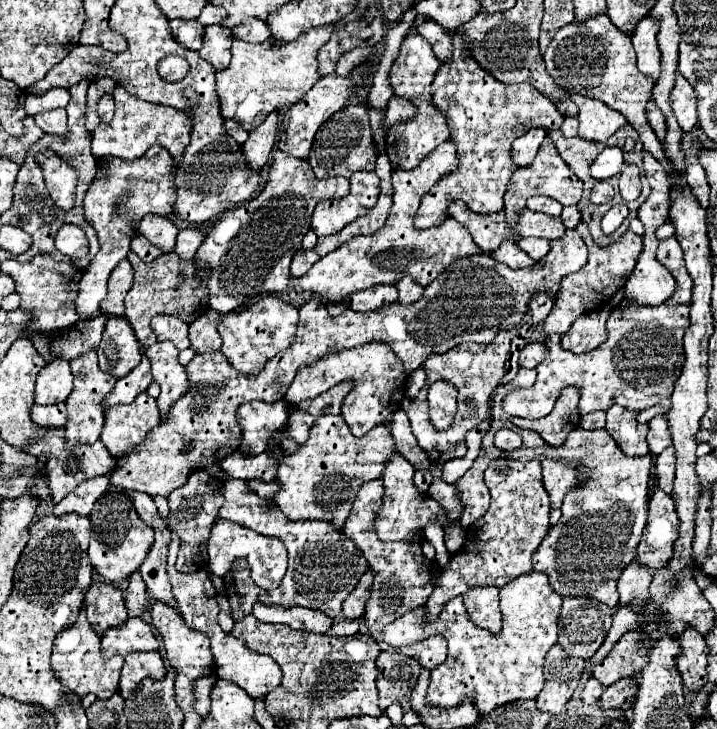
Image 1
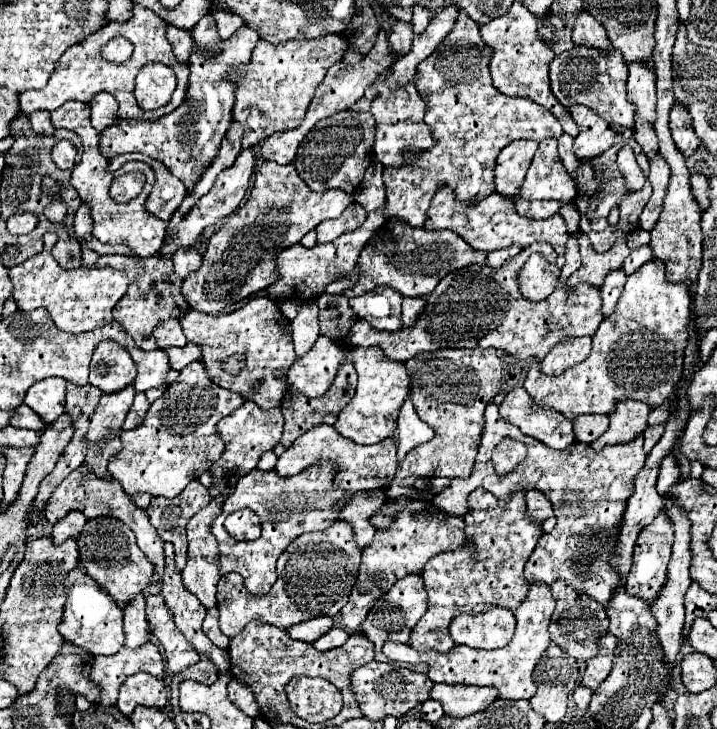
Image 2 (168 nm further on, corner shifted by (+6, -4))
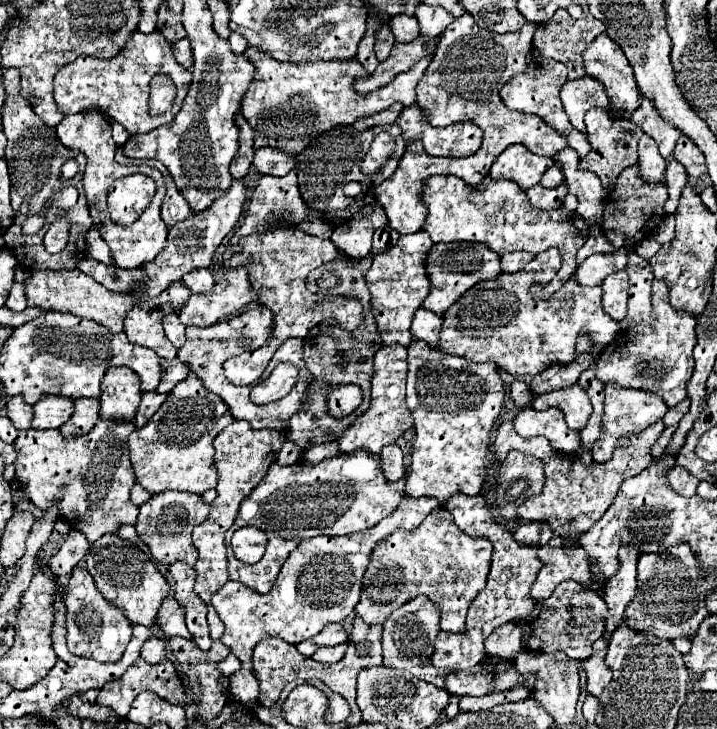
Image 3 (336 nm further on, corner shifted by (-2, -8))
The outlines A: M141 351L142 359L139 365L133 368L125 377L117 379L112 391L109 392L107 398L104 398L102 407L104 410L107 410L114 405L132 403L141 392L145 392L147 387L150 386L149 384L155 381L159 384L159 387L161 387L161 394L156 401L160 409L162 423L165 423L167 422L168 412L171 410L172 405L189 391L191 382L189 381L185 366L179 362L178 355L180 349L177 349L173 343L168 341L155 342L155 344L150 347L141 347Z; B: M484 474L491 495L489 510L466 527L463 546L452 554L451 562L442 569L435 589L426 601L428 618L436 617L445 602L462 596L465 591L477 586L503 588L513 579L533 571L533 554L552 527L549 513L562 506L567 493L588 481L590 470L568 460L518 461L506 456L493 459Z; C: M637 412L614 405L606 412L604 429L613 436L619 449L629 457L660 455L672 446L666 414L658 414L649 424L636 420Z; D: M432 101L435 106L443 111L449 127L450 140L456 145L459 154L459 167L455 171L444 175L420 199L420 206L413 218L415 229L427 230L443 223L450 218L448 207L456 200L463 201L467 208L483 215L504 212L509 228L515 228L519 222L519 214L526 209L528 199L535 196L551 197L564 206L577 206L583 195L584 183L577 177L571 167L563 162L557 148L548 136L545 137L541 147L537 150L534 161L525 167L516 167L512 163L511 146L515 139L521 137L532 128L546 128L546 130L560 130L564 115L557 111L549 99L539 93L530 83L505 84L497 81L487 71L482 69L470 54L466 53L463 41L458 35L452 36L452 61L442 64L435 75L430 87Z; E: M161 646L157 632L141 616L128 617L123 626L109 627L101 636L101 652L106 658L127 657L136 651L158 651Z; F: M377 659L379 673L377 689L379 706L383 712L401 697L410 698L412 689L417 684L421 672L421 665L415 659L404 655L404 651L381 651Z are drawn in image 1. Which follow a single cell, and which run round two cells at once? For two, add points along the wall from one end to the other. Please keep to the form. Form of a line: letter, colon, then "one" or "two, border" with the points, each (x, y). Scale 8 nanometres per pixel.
A: two, border (142, 354), (146, 356), (150, 363), (153, 381)
B: two, border (540, 461), (542, 484), (547, 493), (549, 505), (552, 508)
C: two, border (648, 424), (646, 442), (650, 453)
D: two, border (517, 167), (506, 185), (503, 196), (504, 211)
E: one
F: one

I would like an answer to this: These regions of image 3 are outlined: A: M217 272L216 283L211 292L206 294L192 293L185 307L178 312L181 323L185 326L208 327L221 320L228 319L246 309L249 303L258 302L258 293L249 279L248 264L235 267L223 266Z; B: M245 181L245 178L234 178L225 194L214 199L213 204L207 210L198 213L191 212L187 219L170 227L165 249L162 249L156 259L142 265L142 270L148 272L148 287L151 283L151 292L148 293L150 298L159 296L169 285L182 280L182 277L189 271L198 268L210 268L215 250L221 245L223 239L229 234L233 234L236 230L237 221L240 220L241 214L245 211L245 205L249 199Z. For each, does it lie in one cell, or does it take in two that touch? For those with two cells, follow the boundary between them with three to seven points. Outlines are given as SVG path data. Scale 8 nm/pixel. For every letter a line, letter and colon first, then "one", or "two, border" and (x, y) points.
A: one
B: one

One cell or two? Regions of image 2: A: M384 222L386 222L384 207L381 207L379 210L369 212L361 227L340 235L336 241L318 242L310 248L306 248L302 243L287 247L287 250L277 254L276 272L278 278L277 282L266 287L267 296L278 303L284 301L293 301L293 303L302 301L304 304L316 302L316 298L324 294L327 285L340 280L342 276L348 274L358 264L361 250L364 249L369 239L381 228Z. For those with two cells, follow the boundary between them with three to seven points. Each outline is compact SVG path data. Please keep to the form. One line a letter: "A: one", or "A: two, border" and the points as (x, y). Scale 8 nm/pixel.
A: one

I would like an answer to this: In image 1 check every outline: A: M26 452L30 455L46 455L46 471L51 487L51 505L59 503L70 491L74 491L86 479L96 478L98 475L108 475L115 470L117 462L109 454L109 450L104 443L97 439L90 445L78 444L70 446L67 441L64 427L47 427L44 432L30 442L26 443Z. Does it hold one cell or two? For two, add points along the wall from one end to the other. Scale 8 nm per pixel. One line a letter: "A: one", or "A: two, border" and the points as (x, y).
A: one

